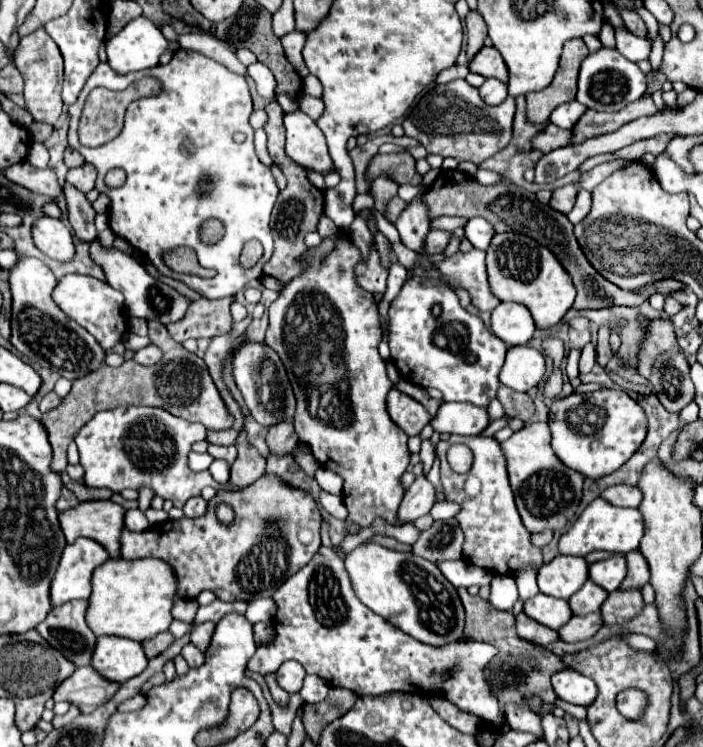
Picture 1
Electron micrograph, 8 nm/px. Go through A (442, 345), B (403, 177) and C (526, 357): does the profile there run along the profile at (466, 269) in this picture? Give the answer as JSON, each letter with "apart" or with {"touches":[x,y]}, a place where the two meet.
{"A":{"touches":[443,277]},"B":"apart","C":"apart"}

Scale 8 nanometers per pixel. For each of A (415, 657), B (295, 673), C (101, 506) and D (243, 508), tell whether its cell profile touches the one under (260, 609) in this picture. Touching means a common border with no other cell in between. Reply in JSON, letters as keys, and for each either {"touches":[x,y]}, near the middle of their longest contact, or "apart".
{"A":{"touches":[275,608]},"B":"apart","C":"apart","D":{"touches":[259,597]}}

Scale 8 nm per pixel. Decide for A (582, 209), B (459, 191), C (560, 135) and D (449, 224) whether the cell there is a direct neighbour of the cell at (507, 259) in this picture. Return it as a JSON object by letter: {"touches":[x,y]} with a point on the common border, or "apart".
{"A":"apart","B":{"touches":[552,253]},"C":"apart","D":"apart"}

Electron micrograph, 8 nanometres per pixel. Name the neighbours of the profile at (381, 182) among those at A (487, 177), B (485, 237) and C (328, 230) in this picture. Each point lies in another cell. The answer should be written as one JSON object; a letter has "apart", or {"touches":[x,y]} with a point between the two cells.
{"A":"apart","B":"apart","C":"apart"}

